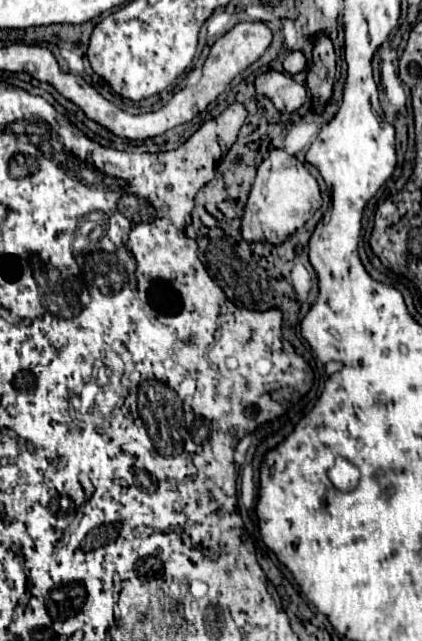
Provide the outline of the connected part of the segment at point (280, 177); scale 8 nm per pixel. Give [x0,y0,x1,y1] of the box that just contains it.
[241,150,321,246]

